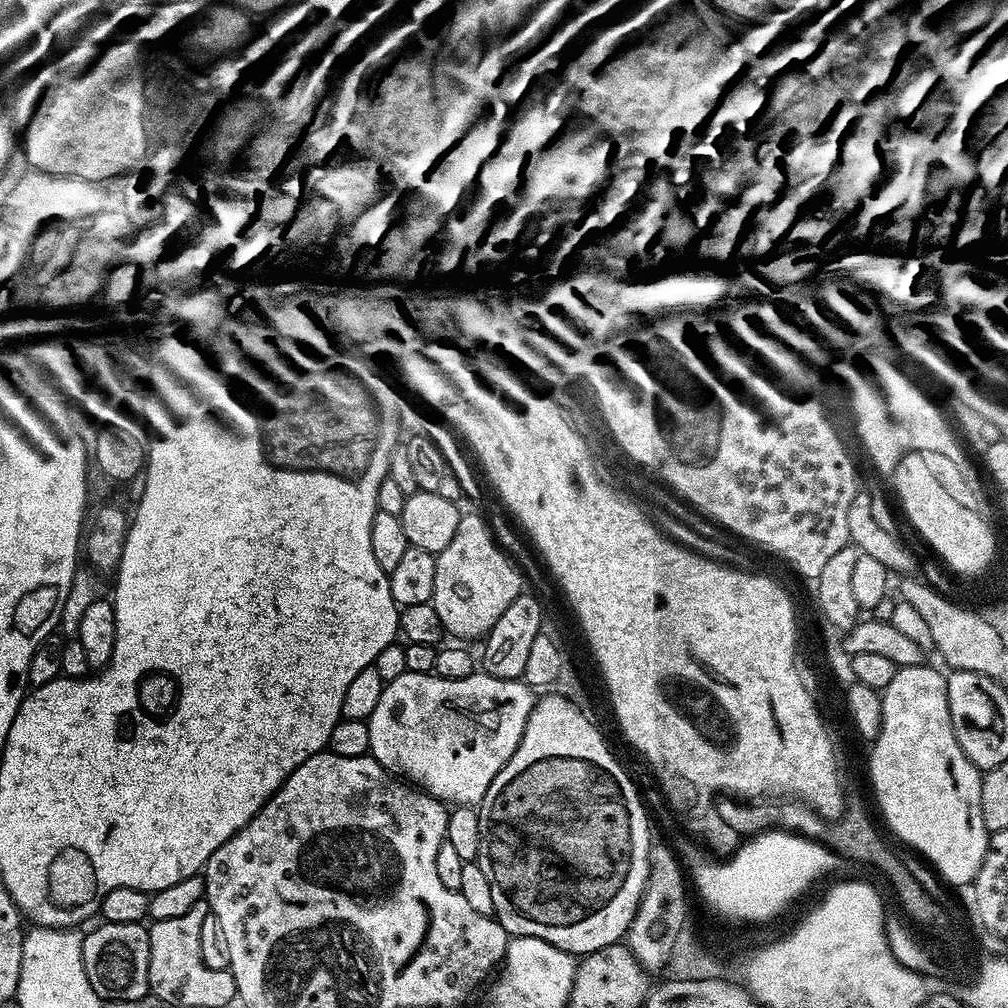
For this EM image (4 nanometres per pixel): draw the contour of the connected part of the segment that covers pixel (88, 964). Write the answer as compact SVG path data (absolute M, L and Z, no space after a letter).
M97 923L92 933L84 936L82 958L86 978L101 1001L140 1000L149 995L148 979L150 978L150 938L148 928L139 924Z

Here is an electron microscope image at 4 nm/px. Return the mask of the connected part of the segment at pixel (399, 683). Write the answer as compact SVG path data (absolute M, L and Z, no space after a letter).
M403 672L398 678L387 681L382 690L382 698L378 698L378 706L374 706L374 714L368 719L370 730L370 755L373 760L392 773L397 778L403 778L407 783L425 791L435 800L443 802L448 806L479 806L486 790L490 790L490 782L506 766L506 762L514 754L522 734L526 730L526 722L532 713L534 703L533 689L524 683L523 679L507 680L506 678L494 678L487 674L473 674L461 680L447 680L435 674L426 672Z

